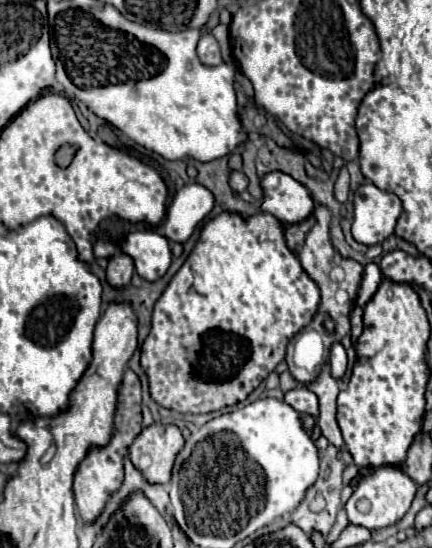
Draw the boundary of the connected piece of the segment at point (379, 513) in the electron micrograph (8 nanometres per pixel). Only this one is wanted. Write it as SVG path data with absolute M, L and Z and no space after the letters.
M391 466L375 468L369 476L361 478L359 484L355 486L353 496L345 504L347 518L349 518L351 524L365 526L369 530L379 530L379 528L385 528L387 524L395 524L409 510L416 490L415 483L411 482L411 478L405 472L401 472L399 468L397 470L391 468Z

